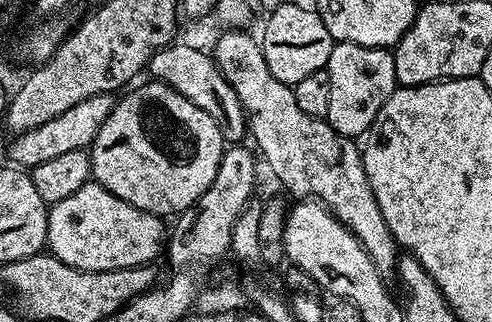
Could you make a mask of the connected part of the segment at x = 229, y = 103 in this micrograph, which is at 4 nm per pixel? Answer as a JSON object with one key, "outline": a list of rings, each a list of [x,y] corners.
{"outline":[[[170,43],[164,45],[159,51],[151,55],[147,64],[147,73],[154,81],[161,81],[167,87],[179,91],[183,99],[191,99],[195,107],[203,107],[211,119],[215,119],[225,134],[225,140],[229,143],[237,143],[247,133],[247,122],[245,112],[235,95],[235,91],[227,83],[225,77],[219,70],[217,64],[208,52],[196,49],[193,45],[177,45]]]}

